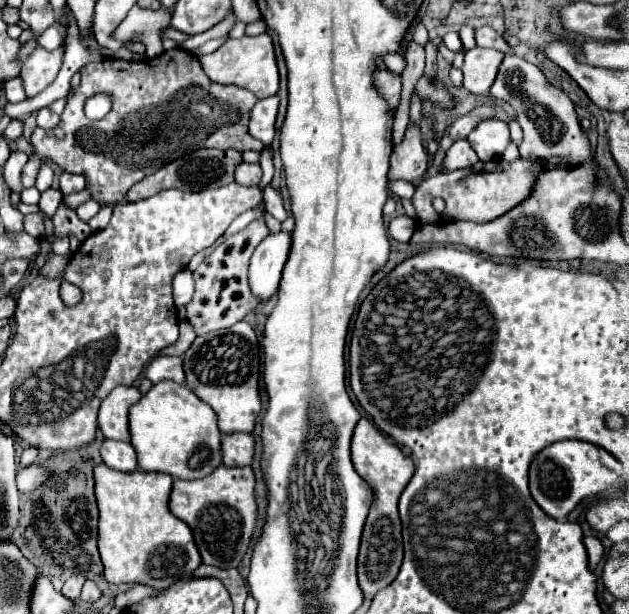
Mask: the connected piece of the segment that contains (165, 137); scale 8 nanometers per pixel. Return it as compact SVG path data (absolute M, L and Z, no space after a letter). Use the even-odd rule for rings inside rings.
M181 48L163 52L153 60L141 60L141 62L127 62L117 58L103 58L99 62L89 62L81 68L79 86L69 90L67 94L67 106L61 114L61 122L57 124L57 128L53 130L36 128L33 132L30 139L33 144L33 154L23 168L23 188L31 188L35 185L41 162L49 158L51 162L59 164L65 172L83 174L93 200L97 200L99 204L119 204L125 198L125 192L135 182L157 172L159 168L163 168L165 164L173 162L175 158L187 152L199 148L221 148L221 150L237 148L241 152L245 150L261 152L263 146L259 144L259 140L251 138L247 130L249 112L257 100L259 98L249 90L211 82L203 72L197 56ZM139 86L143 86L143 108L139 108L139 98L141 98ZM95 94L107 94L113 100L111 112L101 120L89 120L83 114L85 100Z

